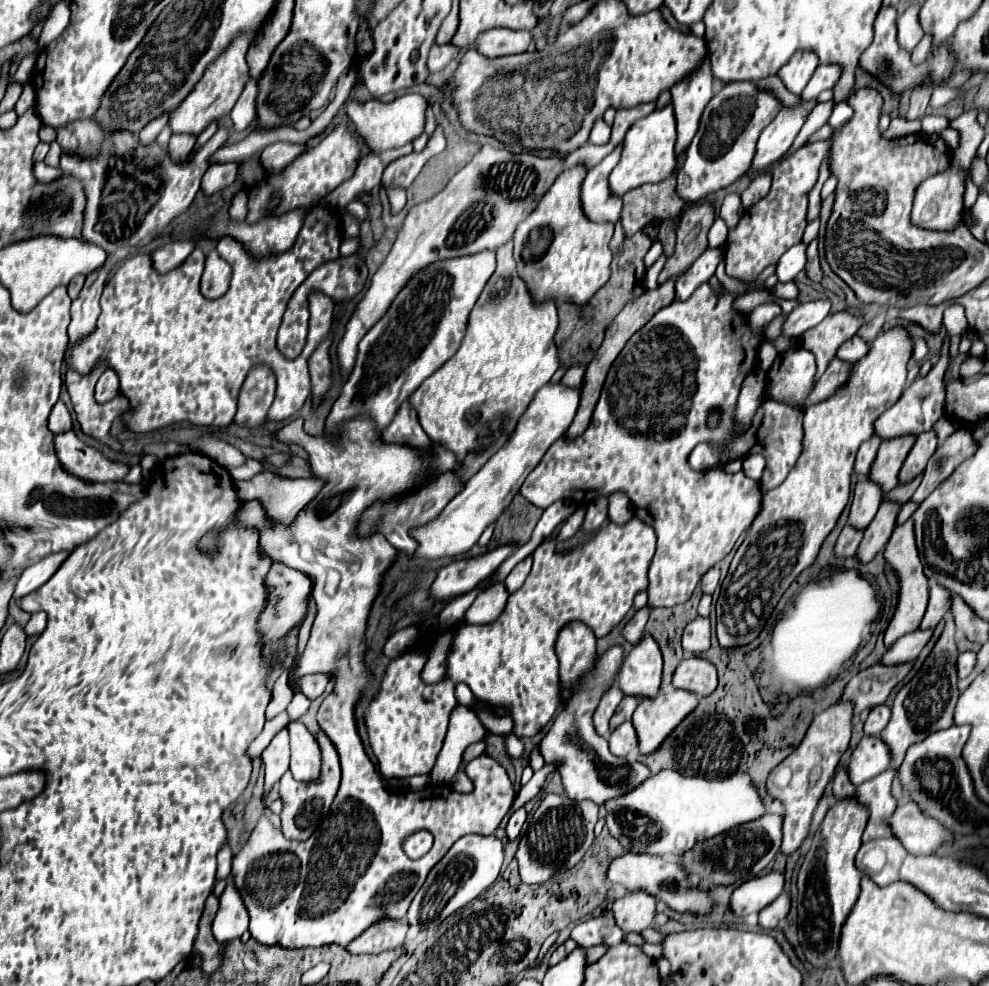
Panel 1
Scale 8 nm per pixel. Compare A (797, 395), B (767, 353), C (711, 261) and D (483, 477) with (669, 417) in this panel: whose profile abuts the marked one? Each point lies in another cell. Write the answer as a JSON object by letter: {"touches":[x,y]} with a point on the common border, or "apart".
{"A":{"touches":[784,403]},"B":{"touches":[756,355]},"C":{"touches":[693,293]},"D":{"touches":[544,454]}}

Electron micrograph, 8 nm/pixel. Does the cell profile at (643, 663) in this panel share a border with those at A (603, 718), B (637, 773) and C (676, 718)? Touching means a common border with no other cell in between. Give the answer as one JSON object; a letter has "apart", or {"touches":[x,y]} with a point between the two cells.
{"A":{"touches":[619,687]},"B":{"touches":[619,670]},"C":{"touches":[650,698]}}

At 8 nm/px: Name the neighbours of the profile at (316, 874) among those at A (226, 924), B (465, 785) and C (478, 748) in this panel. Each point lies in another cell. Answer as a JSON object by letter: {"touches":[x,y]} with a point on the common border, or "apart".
{"A":{"touches":[243,901]},"B":{"touches":[470,781]},"C":{"touches":[473,759]}}

